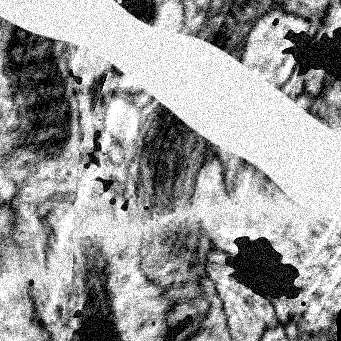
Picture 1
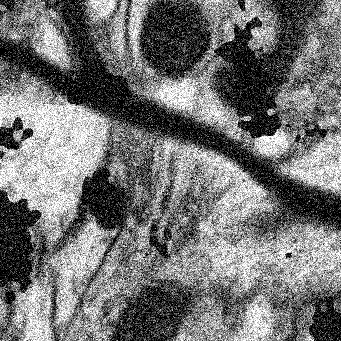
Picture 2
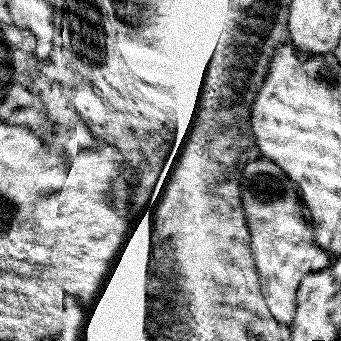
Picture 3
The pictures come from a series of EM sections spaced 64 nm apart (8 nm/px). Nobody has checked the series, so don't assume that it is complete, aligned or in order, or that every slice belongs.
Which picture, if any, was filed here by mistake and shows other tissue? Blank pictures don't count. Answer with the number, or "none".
none

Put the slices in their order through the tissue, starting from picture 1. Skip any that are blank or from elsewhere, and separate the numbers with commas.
1, 3, 2

